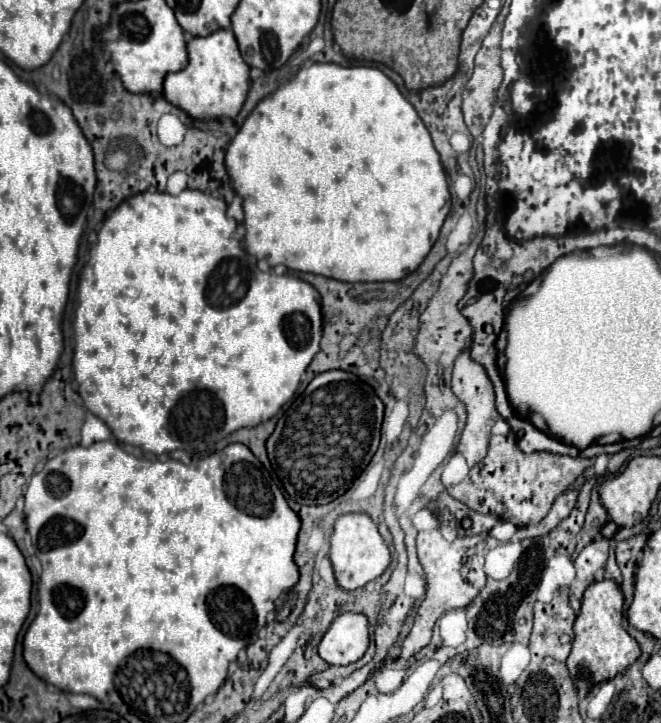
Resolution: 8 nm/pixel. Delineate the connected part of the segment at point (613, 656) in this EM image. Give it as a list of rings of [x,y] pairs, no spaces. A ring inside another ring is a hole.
[[[600,580],[586,588],[582,598],[582,608],[574,622],[574,642],[572,652],[566,660],[568,672],[576,688],[592,688],[600,682],[612,680],[632,666],[640,656],[638,642],[622,628],[622,606],[624,596],[614,580]]]

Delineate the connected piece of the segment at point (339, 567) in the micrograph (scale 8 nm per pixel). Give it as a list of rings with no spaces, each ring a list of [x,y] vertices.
[[[368,514],[338,516],[330,534],[330,562],[340,588],[356,590],[378,578],[390,564],[390,552]]]

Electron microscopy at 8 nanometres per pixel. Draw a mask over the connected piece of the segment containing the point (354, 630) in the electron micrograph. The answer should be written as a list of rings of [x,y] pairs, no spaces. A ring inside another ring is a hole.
[[[346,612],[334,618],[324,632],[318,654],[330,666],[346,666],[360,660],[368,648],[368,620],[364,614]]]

